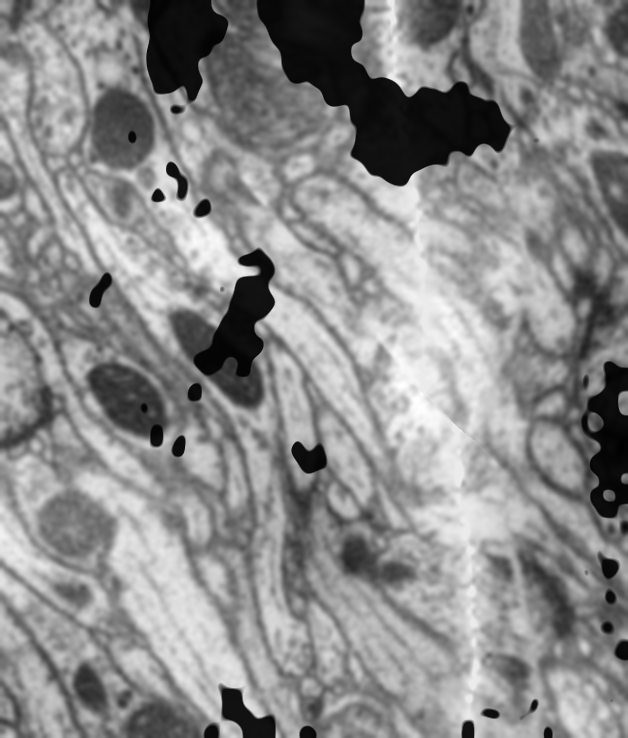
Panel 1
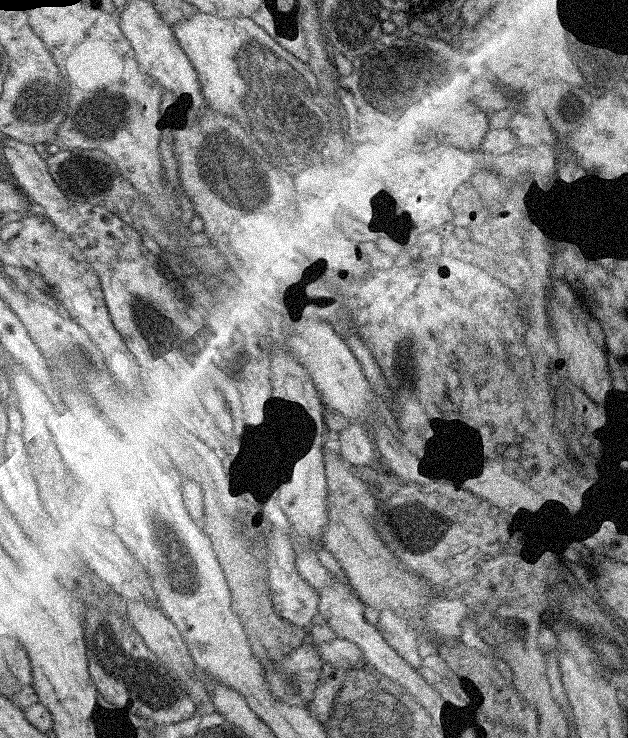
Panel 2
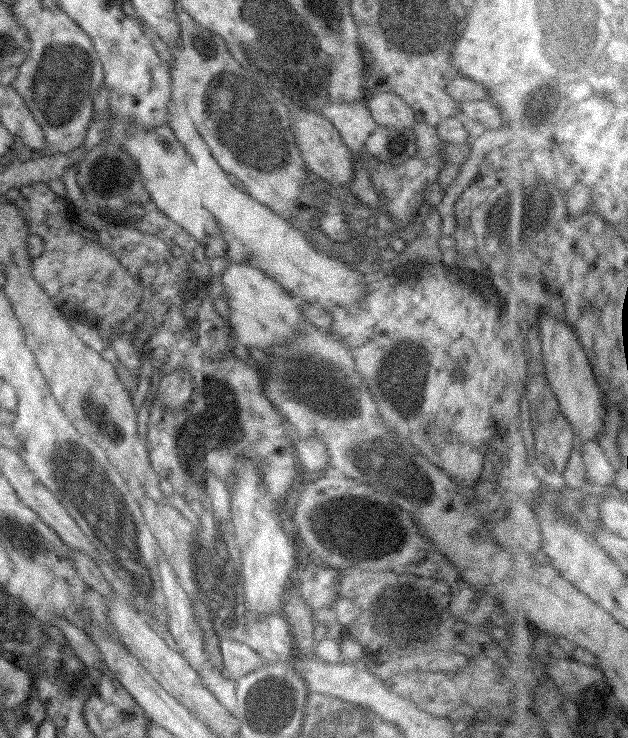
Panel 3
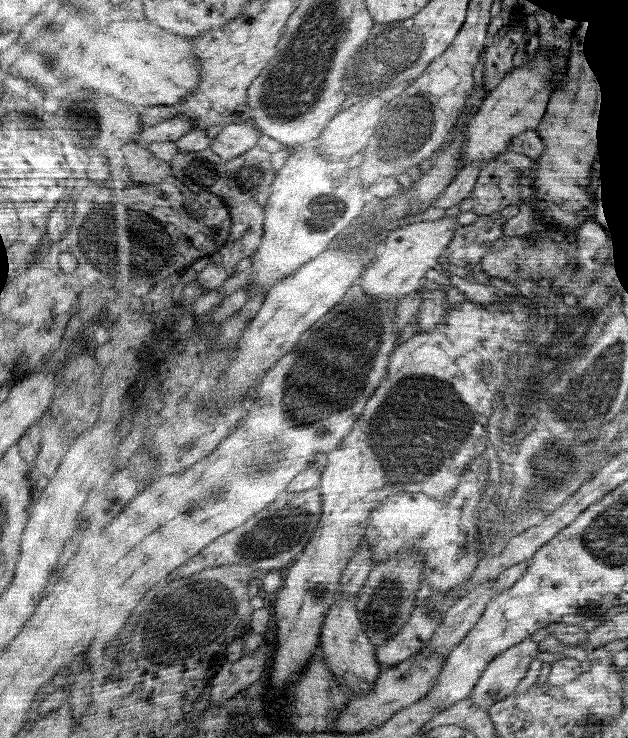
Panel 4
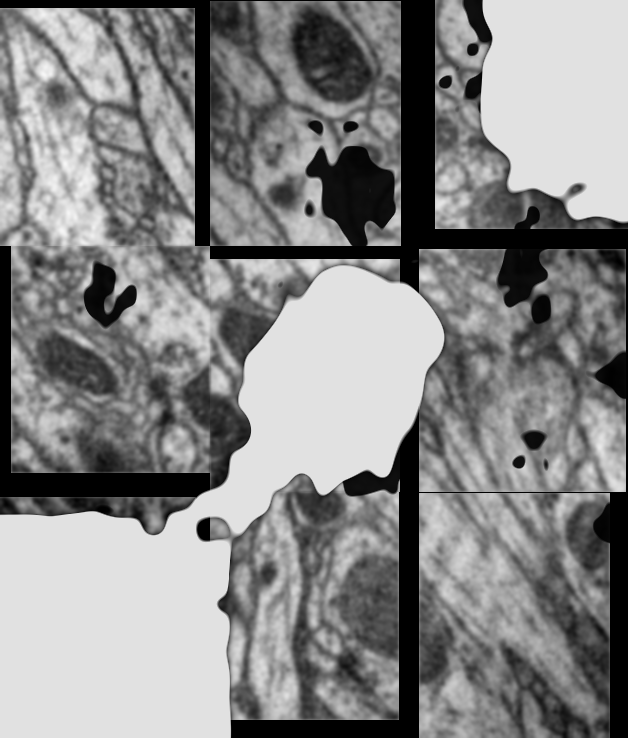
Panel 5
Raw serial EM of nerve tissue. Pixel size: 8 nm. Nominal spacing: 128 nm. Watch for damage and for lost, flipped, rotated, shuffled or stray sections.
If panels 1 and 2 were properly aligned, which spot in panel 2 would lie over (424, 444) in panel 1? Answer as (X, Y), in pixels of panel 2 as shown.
(451, 380)

